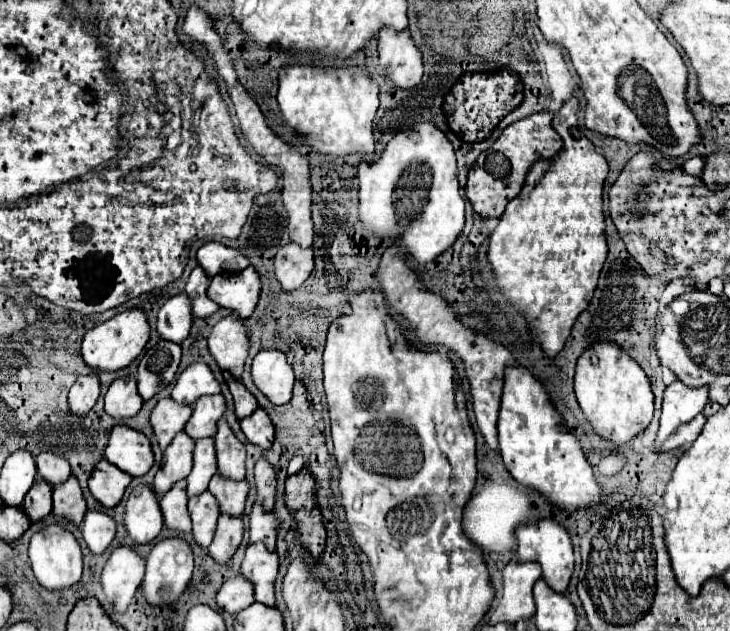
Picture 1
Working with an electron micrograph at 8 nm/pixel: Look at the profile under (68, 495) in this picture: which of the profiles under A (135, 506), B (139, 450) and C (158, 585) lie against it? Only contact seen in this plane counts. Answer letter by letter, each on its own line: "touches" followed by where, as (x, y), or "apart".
A: apart
B: apart
C: apart

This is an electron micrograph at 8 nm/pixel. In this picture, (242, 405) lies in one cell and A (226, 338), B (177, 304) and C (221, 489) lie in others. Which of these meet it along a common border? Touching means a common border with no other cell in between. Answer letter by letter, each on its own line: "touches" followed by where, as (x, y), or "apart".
A: touches (231, 374)
B: apart
C: apart

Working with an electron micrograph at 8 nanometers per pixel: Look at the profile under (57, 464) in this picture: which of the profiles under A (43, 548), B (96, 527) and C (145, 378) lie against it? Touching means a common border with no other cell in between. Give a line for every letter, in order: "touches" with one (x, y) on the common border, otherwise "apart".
A: apart
B: apart
C: apart

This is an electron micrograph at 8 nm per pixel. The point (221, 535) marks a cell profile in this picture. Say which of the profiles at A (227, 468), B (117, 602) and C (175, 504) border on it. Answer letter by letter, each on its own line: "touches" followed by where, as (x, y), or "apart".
A: apart
B: apart
C: apart

